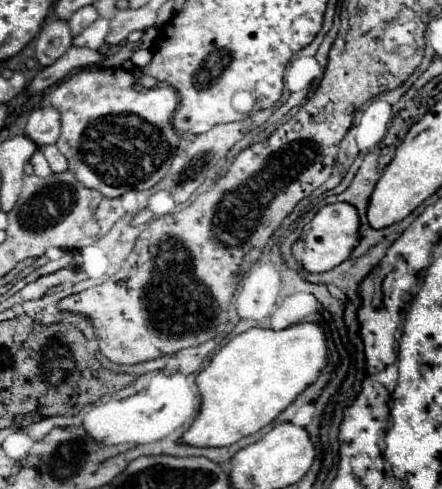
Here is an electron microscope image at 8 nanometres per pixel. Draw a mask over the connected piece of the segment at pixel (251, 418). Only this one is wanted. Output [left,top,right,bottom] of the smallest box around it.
[182,322,328,448]

